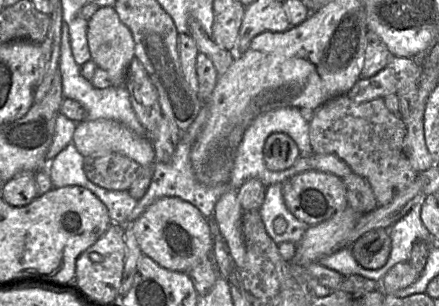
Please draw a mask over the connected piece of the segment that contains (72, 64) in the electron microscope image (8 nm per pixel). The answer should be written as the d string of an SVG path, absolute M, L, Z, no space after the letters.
M63 21L61 26L61 46L60 46L59 71L62 76L62 89L64 98L80 102L86 109L85 120L109 119L120 122L139 136L148 136L148 131L138 121L136 113L132 107L130 95L125 85L111 86L104 89L96 88L92 83L81 75L80 67L74 60L69 30L67 24Z

